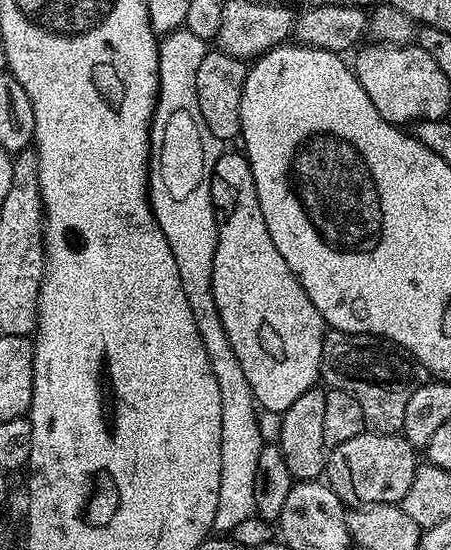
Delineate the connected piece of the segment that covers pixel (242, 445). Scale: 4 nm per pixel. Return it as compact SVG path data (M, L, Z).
M186 28L172 31L159 43L160 52L160 91L156 93L156 110L152 114L152 157L148 163L148 201L152 203L152 211L158 220L158 228L162 228L162 236L166 236L166 244L170 244L170 252L174 252L174 264L178 264L178 280L182 280L182 292L186 292L186 300L190 300L190 312L194 312L194 324L198 324L198 336L202 336L202 344L206 348L206 356L210 356L210 368L214 368L214 380L218 380L218 392L222 395L222 480L216 484L218 492L218 512L214 512L214 527L220 532L231 532L242 520L250 520L256 514L254 504L254 475L258 473L258 452L266 444L266 438L260 431L260 418L256 397L250 392L250 383L242 372L242 364L238 364L238 356L234 356L234 348L230 348L230 336L226 336L226 328L222 328L222 316L218 316L218 304L214 304L212 291L212 269L214 268L214 252L216 251L216 210L212 206L212 173L214 164L222 153L222 143L210 128L206 128L206 120L202 120L202 112L198 108L198 64L202 64L202 56L206 56L210 46L207 41Z

